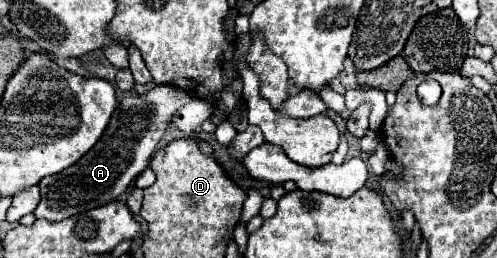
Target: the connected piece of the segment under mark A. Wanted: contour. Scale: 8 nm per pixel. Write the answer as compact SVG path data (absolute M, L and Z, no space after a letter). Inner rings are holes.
M155 85L141 97L125 97L115 109L105 135L83 159L57 175L41 179L41 201L33 215L47 221L63 221L71 215L115 201L149 165L165 127L171 123L173 113L187 101L191 101L191 97L173 85Z

